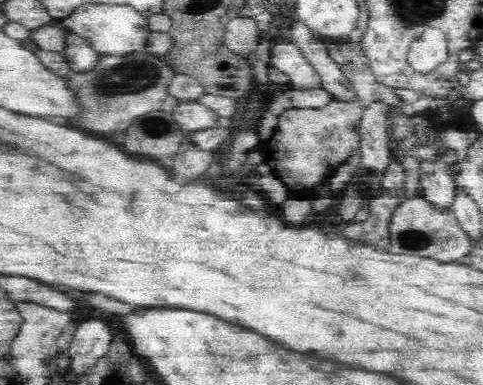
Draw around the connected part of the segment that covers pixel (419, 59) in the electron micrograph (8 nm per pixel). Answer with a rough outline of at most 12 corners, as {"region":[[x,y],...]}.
{"region":[[430,26],[410,43],[407,62],[419,72],[446,62],[446,32]]}

